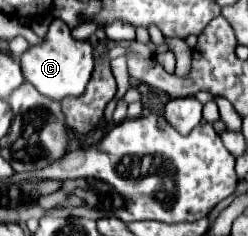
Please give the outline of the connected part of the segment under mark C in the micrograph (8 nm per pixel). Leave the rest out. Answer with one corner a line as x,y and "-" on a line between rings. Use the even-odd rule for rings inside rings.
55,18
49,24
49,30
43,38
41,44
29,46
21,56
19,56
19,64
23,70
23,76
27,82
31,82
37,90
41,90
41,94
49,96
51,100
63,100
67,96
81,96
85,92
85,86
91,78
93,72
93,54
91,54
91,44
89,42
81,42
75,40
71,36
69,26

